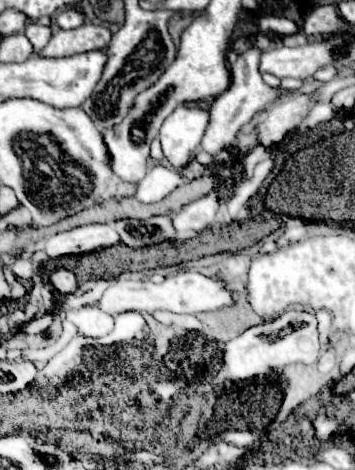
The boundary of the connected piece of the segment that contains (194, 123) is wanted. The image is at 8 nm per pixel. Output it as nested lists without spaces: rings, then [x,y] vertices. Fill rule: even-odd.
[[[177,107],[161,125],[159,141],[163,147],[165,161],[173,169],[183,169],[201,145],[205,127],[209,123],[209,111]]]

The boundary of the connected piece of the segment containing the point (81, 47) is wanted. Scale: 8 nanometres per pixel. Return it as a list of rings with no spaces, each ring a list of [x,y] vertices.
[[[81,25],[71,31],[57,31],[45,49],[39,51],[41,57],[71,57],[95,49],[105,49],[109,45],[111,31],[103,25]]]

